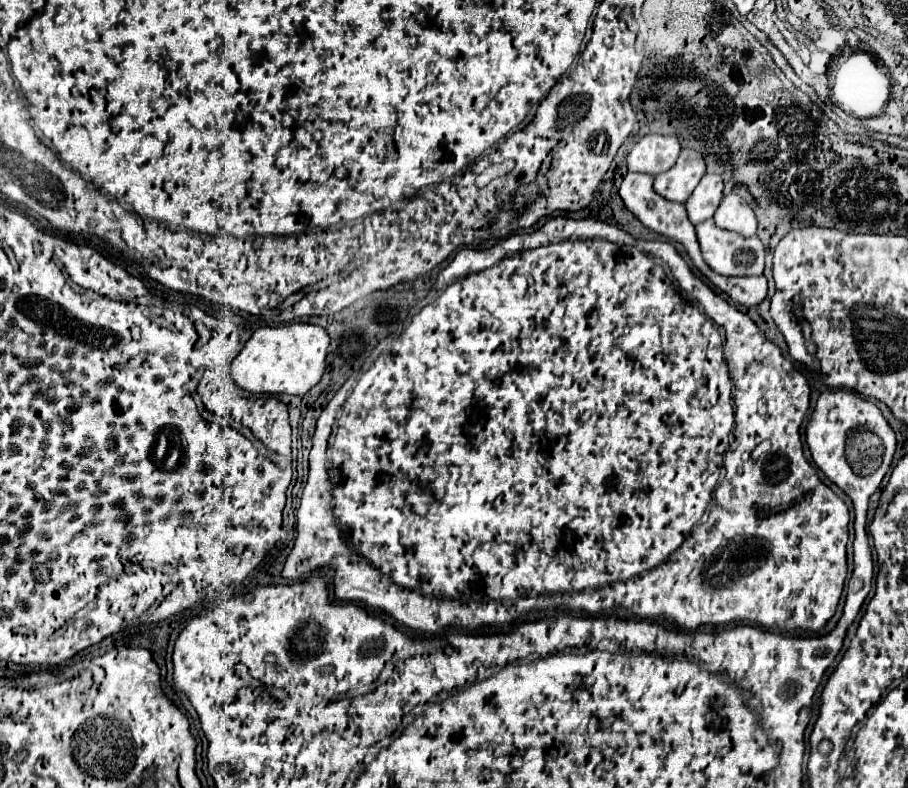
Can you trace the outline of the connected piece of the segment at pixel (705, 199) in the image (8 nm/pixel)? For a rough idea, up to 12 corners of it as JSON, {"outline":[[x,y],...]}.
{"outline":[[705,174],[685,202],[693,224],[713,218],[723,200],[719,174]]}

